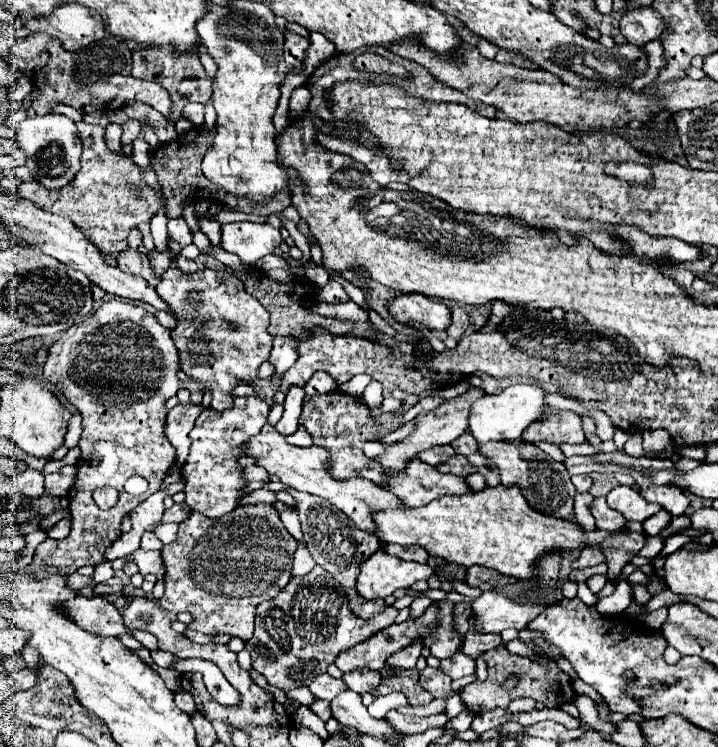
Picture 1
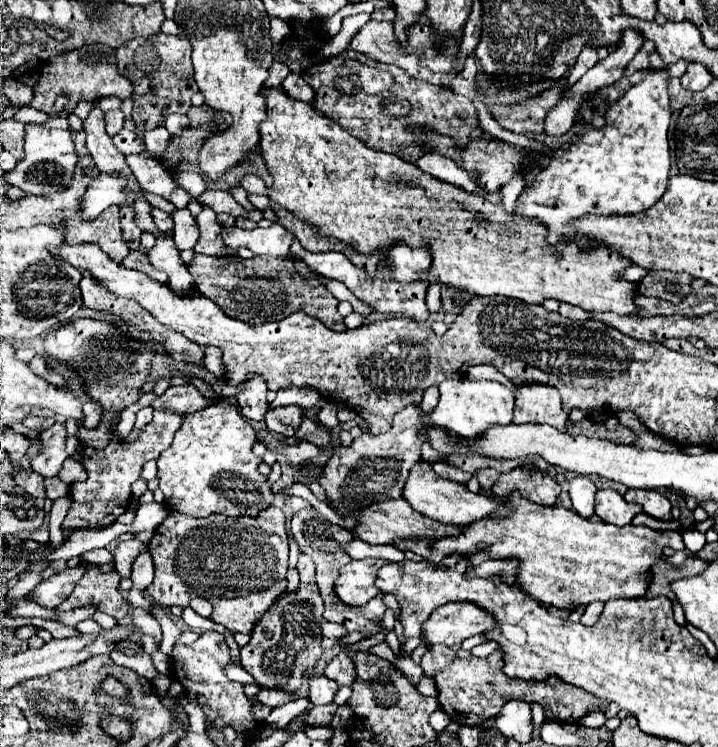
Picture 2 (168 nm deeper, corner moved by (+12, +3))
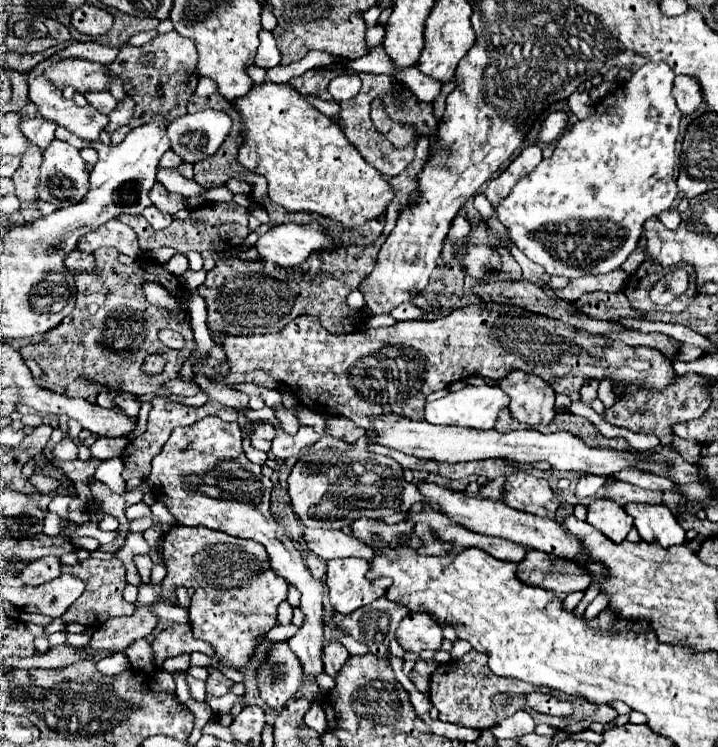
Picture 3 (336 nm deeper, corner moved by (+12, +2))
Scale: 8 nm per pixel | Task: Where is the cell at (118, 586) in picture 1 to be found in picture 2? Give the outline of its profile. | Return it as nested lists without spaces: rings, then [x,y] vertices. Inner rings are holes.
[[[96,565],[88,567],[82,579],[78,581],[72,595],[60,603],[58,611],[70,611],[86,605],[94,605],[96,611],[112,615],[116,621],[124,619],[130,611],[130,603],[122,599],[120,593],[120,575],[116,571],[102,573]]]

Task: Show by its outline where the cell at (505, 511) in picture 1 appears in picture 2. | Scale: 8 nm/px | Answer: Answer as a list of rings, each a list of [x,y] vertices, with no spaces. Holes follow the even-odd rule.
[[[512,493],[512,497],[504,499],[504,519],[484,519],[480,523],[472,523],[472,527],[462,527],[464,533],[456,539],[440,539],[436,543],[396,543],[402,551],[412,551],[428,561],[440,561],[452,553],[460,553],[470,559],[476,567],[488,559],[506,559],[516,557],[520,561],[518,585],[528,591],[534,599],[546,605],[554,605],[558,609],[572,609],[588,607],[594,601],[610,601],[610,599],[642,599],[650,587],[648,573],[652,571],[656,559],[662,557],[664,549],[670,547],[674,551],[684,551],[682,535],[678,531],[654,531],[648,527],[634,527],[634,525],[606,525],[606,523],[590,523],[588,519],[576,515],[572,509],[566,507],[546,507],[532,503],[520,493]],[[478,543],[488,543],[488,547],[478,549]]]

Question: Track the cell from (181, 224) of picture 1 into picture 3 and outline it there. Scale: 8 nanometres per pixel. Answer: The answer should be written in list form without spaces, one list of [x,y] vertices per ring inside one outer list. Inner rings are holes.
[[[148,206],[148,208],[144,208],[144,218],[150,222],[150,226],[154,228],[154,230],[164,230],[170,222],[172,222],[172,216],[168,216],[168,214],[162,214],[156,206]]]

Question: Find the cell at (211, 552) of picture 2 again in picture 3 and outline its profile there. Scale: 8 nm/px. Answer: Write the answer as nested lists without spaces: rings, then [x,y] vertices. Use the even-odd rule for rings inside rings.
[[[174,524],[162,538],[158,552],[166,564],[166,578],[160,584],[160,592],[174,594],[178,586],[194,588],[196,594],[190,604],[190,624],[194,638],[208,642],[222,662],[230,668],[246,666],[256,642],[254,638],[268,632],[276,624],[276,608],[282,600],[286,600],[288,582],[280,578],[272,568],[268,568],[268,554],[262,544],[254,540],[240,540],[238,536],[228,536],[224,532],[216,532],[204,526],[188,528],[184,524]]]

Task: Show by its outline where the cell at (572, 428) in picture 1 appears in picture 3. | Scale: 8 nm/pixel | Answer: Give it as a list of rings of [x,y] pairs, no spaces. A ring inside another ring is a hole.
[[[512,370],[498,384],[512,398],[508,410],[514,420],[534,428],[548,426],[554,422],[556,394],[542,378],[526,374],[522,370]]]

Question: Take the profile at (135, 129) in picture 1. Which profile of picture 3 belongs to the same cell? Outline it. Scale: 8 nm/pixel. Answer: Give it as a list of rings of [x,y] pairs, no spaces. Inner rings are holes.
[[[126,96],[122,102],[118,102],[118,106],[110,112],[110,122],[106,126],[106,132],[112,134],[116,128],[124,126],[130,122],[132,118],[132,110],[134,110],[134,100],[130,96]]]

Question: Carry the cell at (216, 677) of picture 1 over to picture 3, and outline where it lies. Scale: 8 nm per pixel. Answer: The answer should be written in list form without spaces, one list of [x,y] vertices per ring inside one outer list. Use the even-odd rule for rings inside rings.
[[[118,652],[118,654],[110,654],[110,656],[102,658],[102,660],[98,660],[96,668],[98,668],[102,674],[112,676],[112,674],[120,674],[120,672],[124,672],[124,670],[130,670],[132,666],[130,666],[128,656]]]

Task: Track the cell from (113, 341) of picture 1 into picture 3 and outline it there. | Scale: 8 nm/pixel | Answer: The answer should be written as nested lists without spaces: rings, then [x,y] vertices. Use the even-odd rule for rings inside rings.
[[[167,396],[155,397],[150,403],[152,408],[148,417],[148,430],[146,430],[142,436],[134,438],[134,440],[130,442],[130,448],[126,448],[124,454],[122,454],[122,460],[124,460],[124,464],[126,464],[126,468],[124,468],[126,472],[122,474],[124,478],[142,476],[142,470],[150,470],[152,458],[154,458],[156,454],[160,454],[162,446],[164,446],[166,440],[170,438],[170,432],[173,432],[175,428],[182,426],[182,424],[190,426],[192,422],[198,422],[198,420],[202,420],[202,418],[206,418],[206,416],[218,416],[218,418],[222,418],[222,420],[226,420],[226,422],[234,422],[236,416],[238,416],[238,412],[236,412],[234,408],[228,408],[228,406],[224,406],[224,404],[220,404],[220,402],[214,402],[214,400],[208,400],[208,402],[206,402],[204,406],[200,406],[200,408],[180,404],[180,402],[173,401]]]

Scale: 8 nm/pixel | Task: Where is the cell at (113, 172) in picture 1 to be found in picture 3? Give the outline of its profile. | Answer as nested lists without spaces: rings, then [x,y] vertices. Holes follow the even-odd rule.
[[[108,220],[94,232],[82,236],[76,246],[80,252],[86,252],[86,254],[94,254],[94,250],[98,250],[102,246],[112,246],[118,252],[128,254],[132,258],[138,258],[138,254],[140,254],[136,232],[132,232],[132,228],[128,228],[120,220]]]

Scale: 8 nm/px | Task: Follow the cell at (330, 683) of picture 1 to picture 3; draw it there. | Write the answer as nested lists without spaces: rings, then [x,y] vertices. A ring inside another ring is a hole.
[[[206,694],[206,704],[216,712],[216,714],[228,714],[232,710],[232,706],[236,702],[242,702],[242,706],[246,706],[246,698],[242,696],[236,696],[236,694],[224,694],[220,698],[212,698],[210,694]]]

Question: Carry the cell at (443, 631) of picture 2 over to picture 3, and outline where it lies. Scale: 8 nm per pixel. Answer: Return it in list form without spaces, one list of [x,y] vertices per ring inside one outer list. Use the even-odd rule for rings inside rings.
[[[410,612],[398,632],[398,642],[408,652],[420,652],[420,650],[440,650],[444,634],[438,620],[432,620],[426,612]]]

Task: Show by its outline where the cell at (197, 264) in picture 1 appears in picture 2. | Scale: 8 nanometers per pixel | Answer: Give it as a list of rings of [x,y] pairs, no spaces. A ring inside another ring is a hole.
[[[236,255],[196,257],[190,273],[198,285],[196,289],[200,293],[212,293],[210,299],[232,319],[262,325],[284,319],[294,307],[296,311],[304,311],[306,315],[320,319],[332,331],[346,329],[344,317],[338,313],[338,299],[328,291],[322,291],[324,285],[302,259],[268,259],[258,255],[252,259],[240,259]]]

